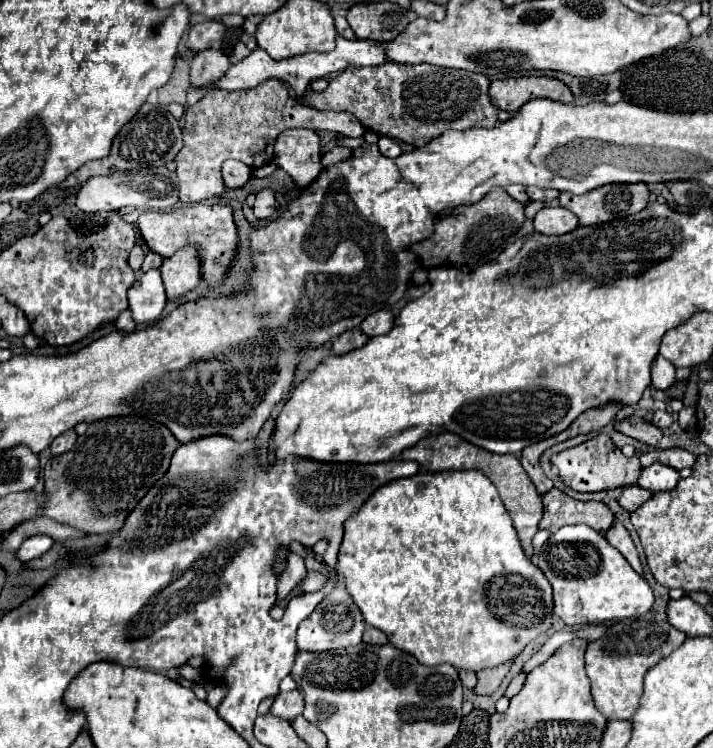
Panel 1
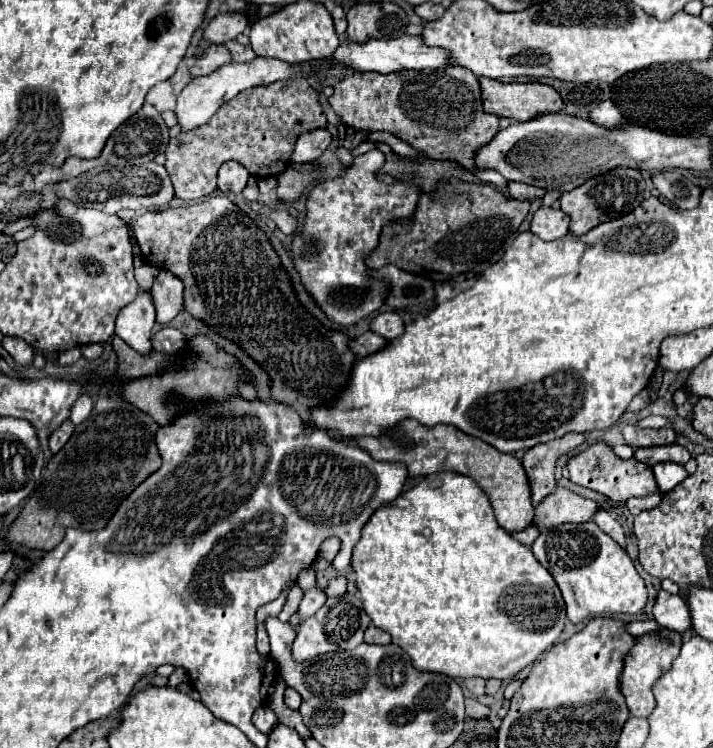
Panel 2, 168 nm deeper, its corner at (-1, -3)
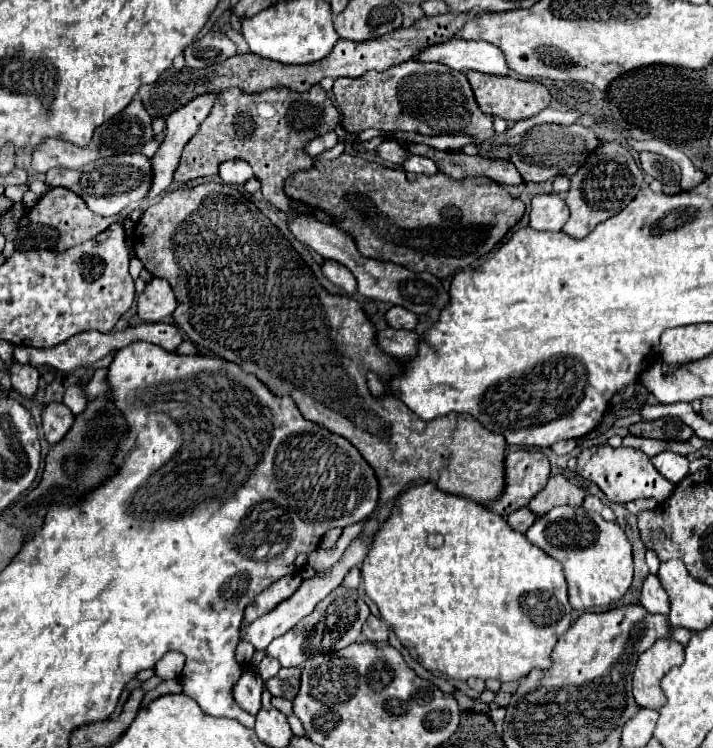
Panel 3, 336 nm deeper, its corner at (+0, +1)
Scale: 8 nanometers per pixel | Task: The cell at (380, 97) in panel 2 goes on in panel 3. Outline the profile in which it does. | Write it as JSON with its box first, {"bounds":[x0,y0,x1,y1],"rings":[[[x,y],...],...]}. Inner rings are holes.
{"bounds":[332,62,494,144],"rings":[[[404,62],[384,72],[372,70],[358,78],[336,78],[332,94],[342,112],[342,126],[352,134],[368,128],[380,132],[404,130],[426,136],[470,134],[476,138],[476,144],[484,144],[494,136],[494,118],[480,112],[466,74],[444,64]]]}

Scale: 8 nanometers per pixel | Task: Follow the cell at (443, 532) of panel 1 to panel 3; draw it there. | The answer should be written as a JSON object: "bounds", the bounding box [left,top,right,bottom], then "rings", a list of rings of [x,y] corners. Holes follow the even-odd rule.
{"bounds":[362,482,572,682],"rings":[[[424,482],[420,486],[408,488],[404,494],[398,496],[398,500],[392,506],[392,512],[384,524],[380,524],[378,532],[374,534],[368,554],[362,564],[362,582],[366,596],[378,606],[382,618],[394,628],[394,634],[402,642],[402,646],[410,652],[410,656],[420,662],[426,670],[438,670],[442,674],[448,674],[454,680],[468,680],[468,678],[496,678],[500,682],[512,682],[522,676],[526,676],[532,668],[548,668],[550,662],[550,652],[558,638],[570,628],[572,618],[570,618],[570,604],[568,604],[568,594],[566,594],[566,580],[560,562],[554,558],[548,558],[548,554],[540,552],[536,546],[532,546],[524,534],[514,532],[500,514],[450,492],[436,490],[434,482]]]}

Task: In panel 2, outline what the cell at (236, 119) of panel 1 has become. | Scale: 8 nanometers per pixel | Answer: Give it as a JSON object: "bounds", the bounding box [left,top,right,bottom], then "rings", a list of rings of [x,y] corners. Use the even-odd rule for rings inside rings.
{"bounds":[165,78,327,202],"rings":[[[307,78],[277,80],[267,86],[243,90],[225,102],[207,124],[171,138],[165,150],[165,168],[171,176],[175,196],[183,202],[191,202],[211,194],[217,184],[217,170],[227,160],[243,164],[255,178],[279,176],[291,162],[297,138],[303,132],[325,126],[327,116],[321,108],[319,94],[309,86]]]}

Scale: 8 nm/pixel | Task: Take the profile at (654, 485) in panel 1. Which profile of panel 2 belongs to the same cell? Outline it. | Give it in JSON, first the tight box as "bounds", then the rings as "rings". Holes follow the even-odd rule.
{"bounds":[653,462,687,494],"rings":[[[661,462],[661,464],[653,466],[653,472],[657,478],[657,486],[663,494],[673,490],[679,482],[683,482],[683,478],[687,478],[687,470],[675,462]]]}

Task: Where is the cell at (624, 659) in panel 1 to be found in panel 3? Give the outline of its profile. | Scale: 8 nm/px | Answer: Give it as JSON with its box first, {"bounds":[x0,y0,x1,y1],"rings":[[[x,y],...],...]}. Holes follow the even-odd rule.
{"bounds":[632,640,684,710],"rings":[[[658,640],[644,654],[640,654],[634,666],[632,686],[634,698],[642,708],[658,710],[664,706],[666,698],[660,690],[660,680],[672,666],[678,666],[682,660],[684,646],[674,640]]]}

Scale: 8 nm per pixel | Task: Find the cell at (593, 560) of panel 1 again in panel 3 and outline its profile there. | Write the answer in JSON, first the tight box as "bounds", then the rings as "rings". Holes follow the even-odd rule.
{"bounds":[526,506,632,610],"rings":[[[582,506],[552,508],[532,524],[526,538],[564,566],[568,598],[574,610],[610,606],[618,602],[632,586],[630,542],[618,524],[606,522],[600,514],[586,512]]]}

